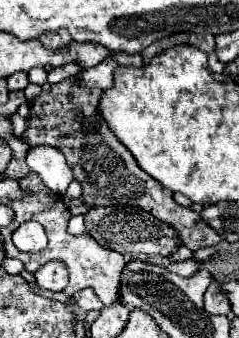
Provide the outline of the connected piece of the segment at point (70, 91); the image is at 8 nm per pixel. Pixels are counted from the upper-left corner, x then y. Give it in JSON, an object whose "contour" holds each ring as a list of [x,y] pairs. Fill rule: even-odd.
{"contour":[[[66,79],[50,87],[50,91],[40,93],[32,105],[30,115],[26,119],[28,127],[20,137],[30,147],[36,145],[50,145],[64,153],[66,161],[74,171],[74,179],[84,187],[84,203],[88,207],[108,207],[108,205],[136,205],[154,219],[162,223],[170,223],[178,231],[178,237],[188,249],[200,249],[218,245],[222,237],[214,231],[200,213],[192,211],[190,207],[182,207],[174,201],[174,193],[162,187],[156,179],[150,179],[146,171],[142,171],[136,159],[126,151],[126,147],[112,135],[108,125],[96,113],[96,103],[100,97],[100,89],[86,89]]]}

